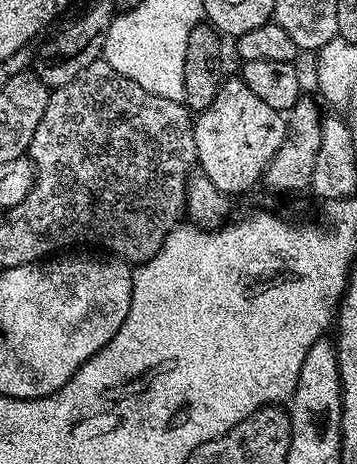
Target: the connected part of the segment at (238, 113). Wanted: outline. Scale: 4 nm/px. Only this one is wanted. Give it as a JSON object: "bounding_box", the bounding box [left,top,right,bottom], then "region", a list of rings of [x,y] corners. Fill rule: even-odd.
{"bounding_box":[193,78,287,194],"region":[[[240,78],[226,79],[215,94],[215,102],[207,106],[207,110],[196,113],[193,133],[195,134],[195,150],[200,171],[213,183],[220,192],[234,194],[245,192],[253,183],[260,181],[265,175],[265,167],[271,162],[275,150],[285,137],[287,120],[282,113],[276,112],[263,98],[259,98],[245,85]]]}

